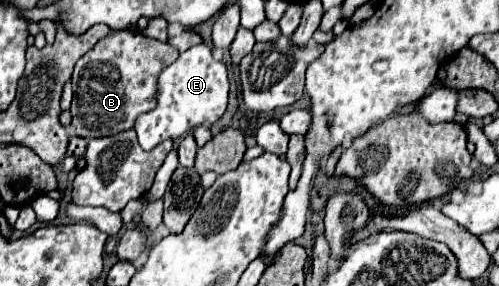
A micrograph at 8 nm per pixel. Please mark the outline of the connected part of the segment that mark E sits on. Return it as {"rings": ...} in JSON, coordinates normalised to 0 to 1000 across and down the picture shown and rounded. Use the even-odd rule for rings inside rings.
{"rings":[[[413,154],[385,161],[365,182],[317,273],[317,371],[305,392],[281,399],[273,420],[277,497],[289,524],[305,524],[329,490],[353,490],[393,441],[425,441],[453,385],[457,364],[457,266],[445,210],[425,203]]]}

